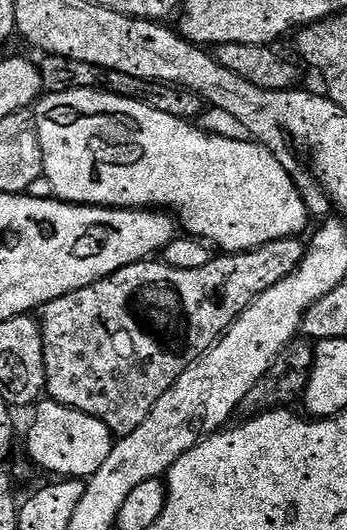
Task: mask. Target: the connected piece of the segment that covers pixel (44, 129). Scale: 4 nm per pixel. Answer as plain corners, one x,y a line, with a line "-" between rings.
97,88
53,92
44,95
34,105
33,115
39,141
41,142
43,175
46,176
49,182
53,182
55,196
66,203
82,204
92,208
170,210
177,217
178,223
186,235
197,236
200,240
207,241
208,244
214,246
223,254
253,252
255,249
265,246
269,242
277,242
281,238
289,238
290,236
299,238
304,235
303,231
305,231
304,233
308,231
307,220
309,221
309,213
307,204
301,198
301,194
297,190
293,178
285,170
285,166
281,166
281,162
277,162
277,158
269,149
250,138
246,140
221,138
220,136
213,135
211,132
203,131
202,128
196,126
192,121
182,120
173,114
165,114
161,110
153,110
153,106
143,104
140,100
121,98
117,94
105,92

